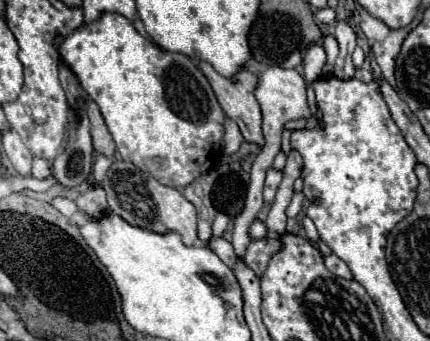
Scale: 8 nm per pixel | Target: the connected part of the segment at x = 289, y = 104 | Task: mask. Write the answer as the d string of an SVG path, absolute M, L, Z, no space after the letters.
M272 66L268 68L262 76L260 76L260 84L256 88L256 98L262 106L262 116L264 116L264 124L262 124L262 130L264 130L264 138L266 138L266 144L264 148L260 150L260 154L256 156L254 164L252 164L252 180L250 180L250 186L248 186L248 196L246 196L246 202L244 202L244 210L242 214L236 218L236 224L234 224L234 238L232 238L232 244L236 248L236 254L238 256L244 256L244 250L250 242L250 236L248 236L248 228L252 224L252 220L256 218L258 210L262 208L262 186L264 186L264 174L266 170L272 166L274 162L274 156L280 152L280 138L282 138L282 132L284 132L284 124L290 122L290 120L300 120L300 118L310 118L312 112L310 112L310 106L308 106L308 100L306 100L306 82L304 78L296 72L296 70L284 70L280 66Z

